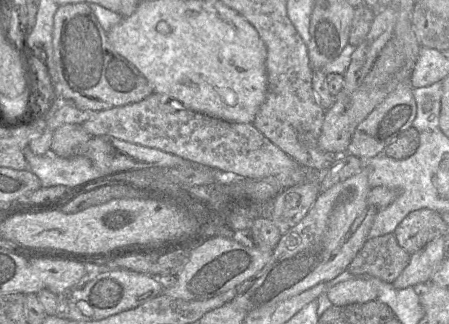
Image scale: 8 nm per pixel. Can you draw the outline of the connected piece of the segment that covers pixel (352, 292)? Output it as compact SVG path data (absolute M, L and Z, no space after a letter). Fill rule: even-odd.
M355 278L336 284L327 296L333 305L344 306L376 300L377 290L368 281Z

